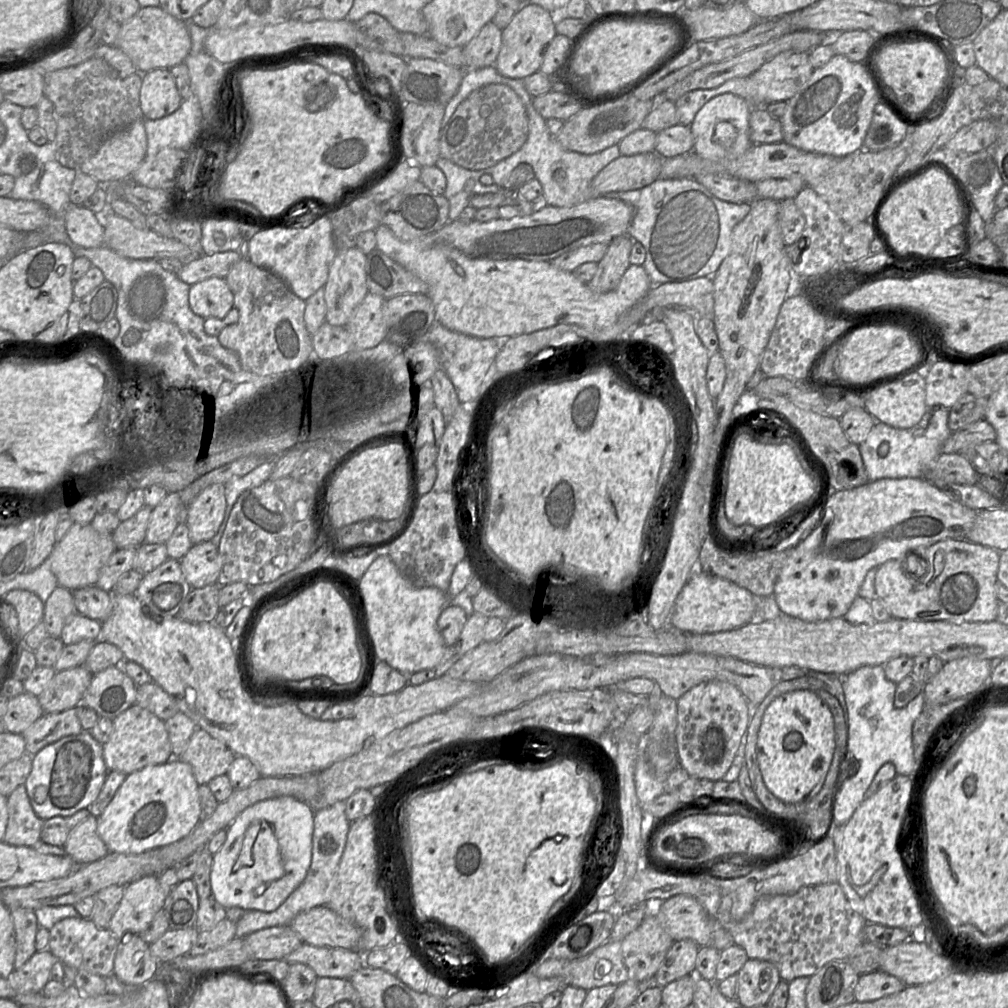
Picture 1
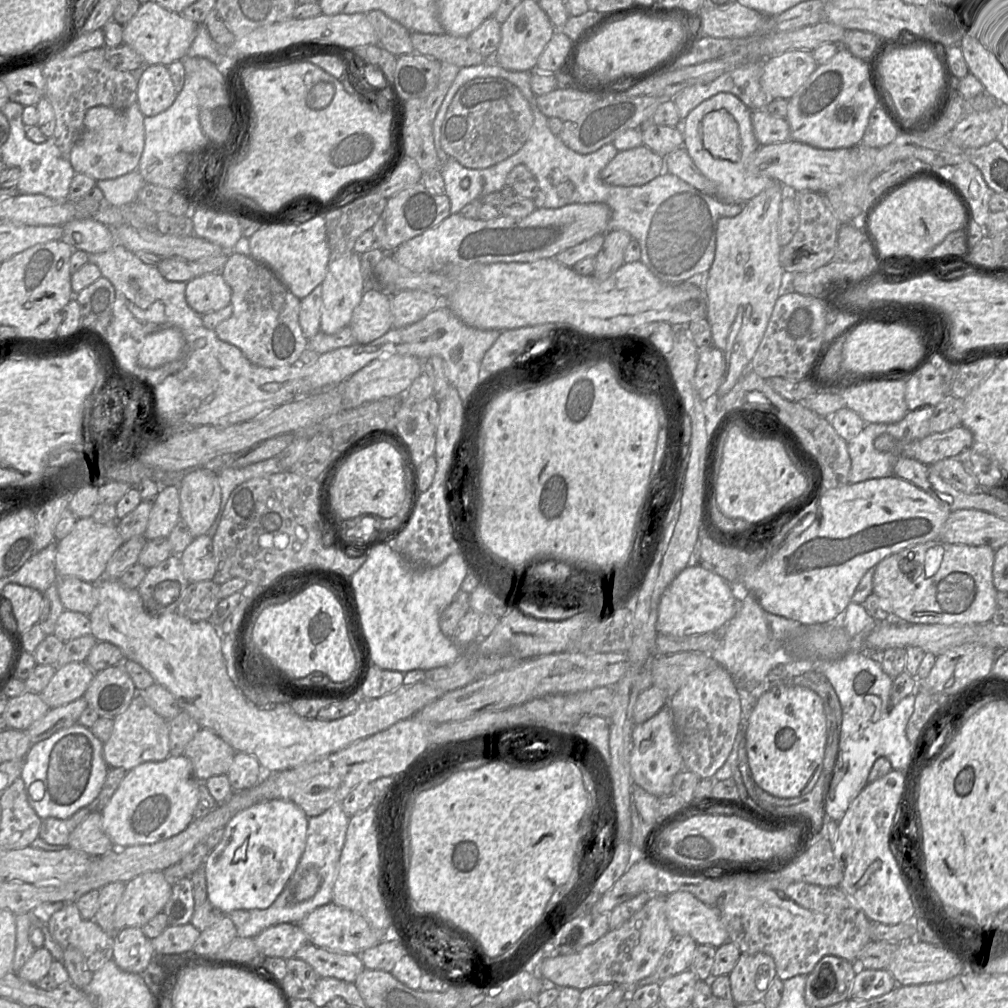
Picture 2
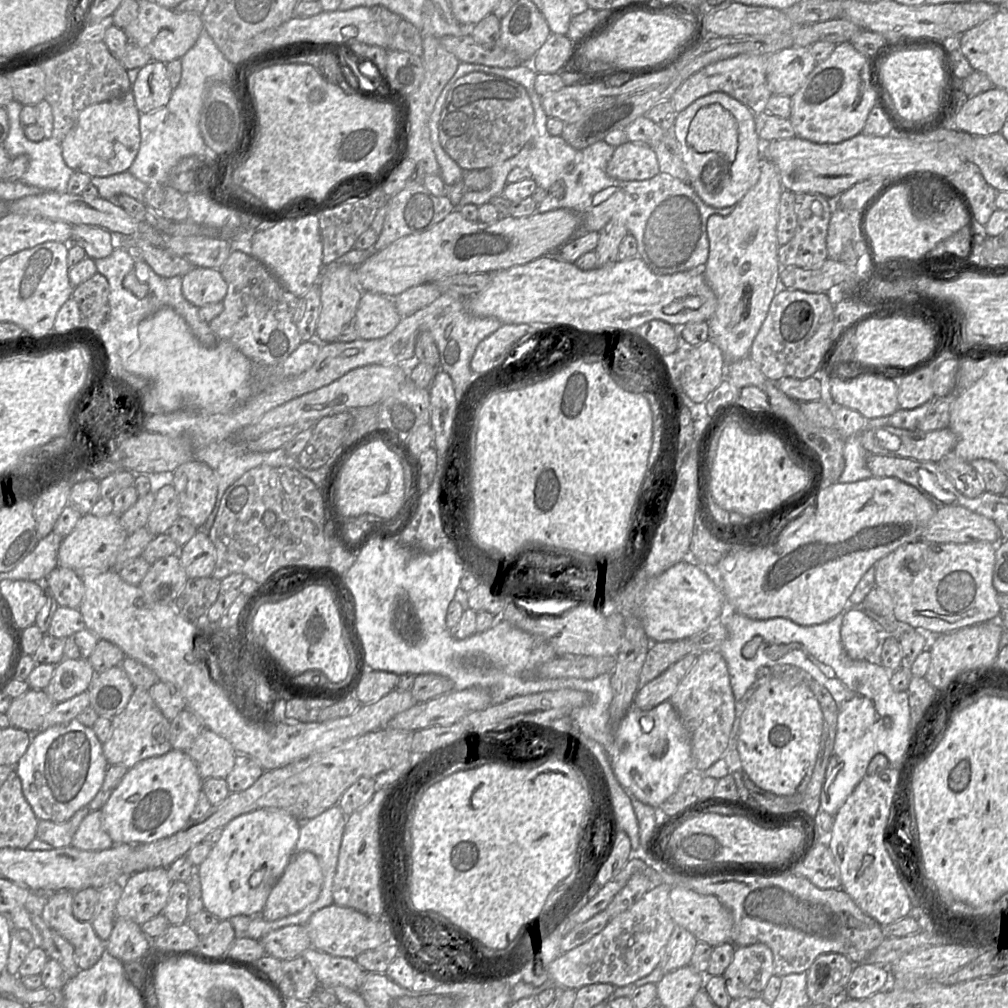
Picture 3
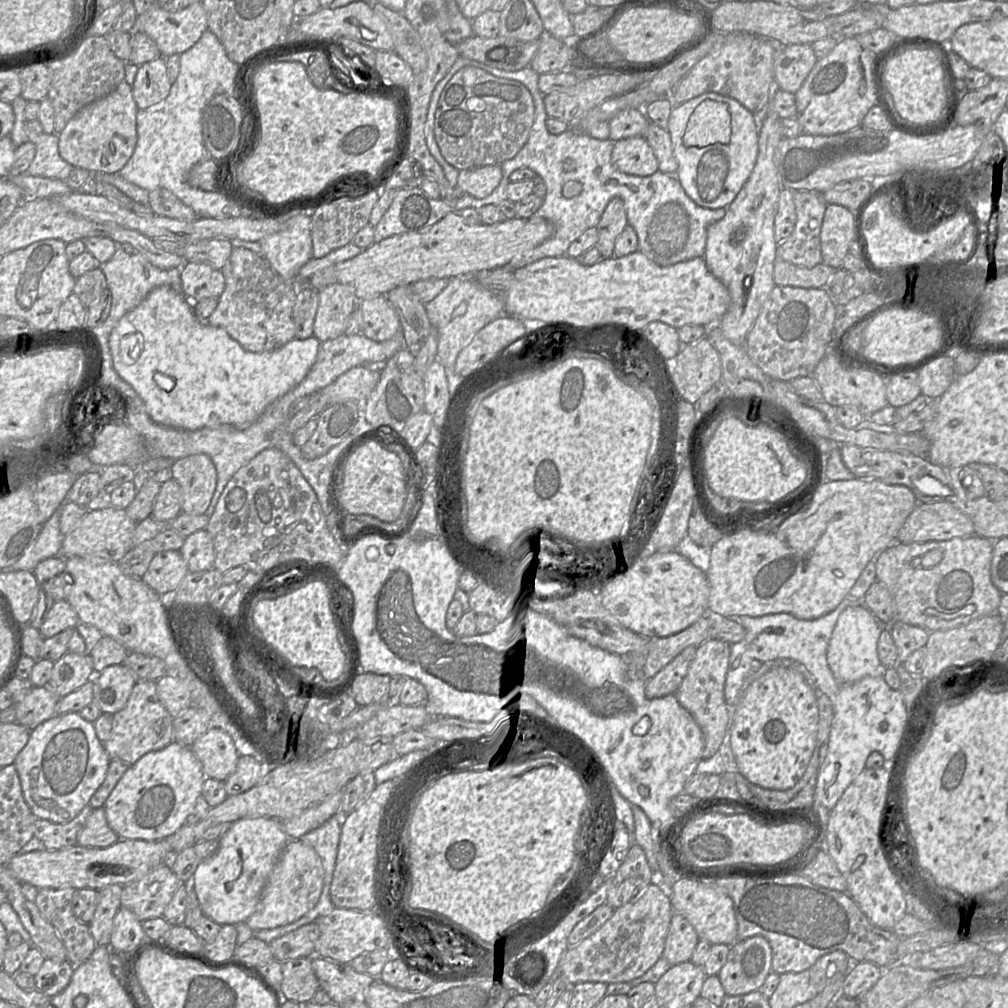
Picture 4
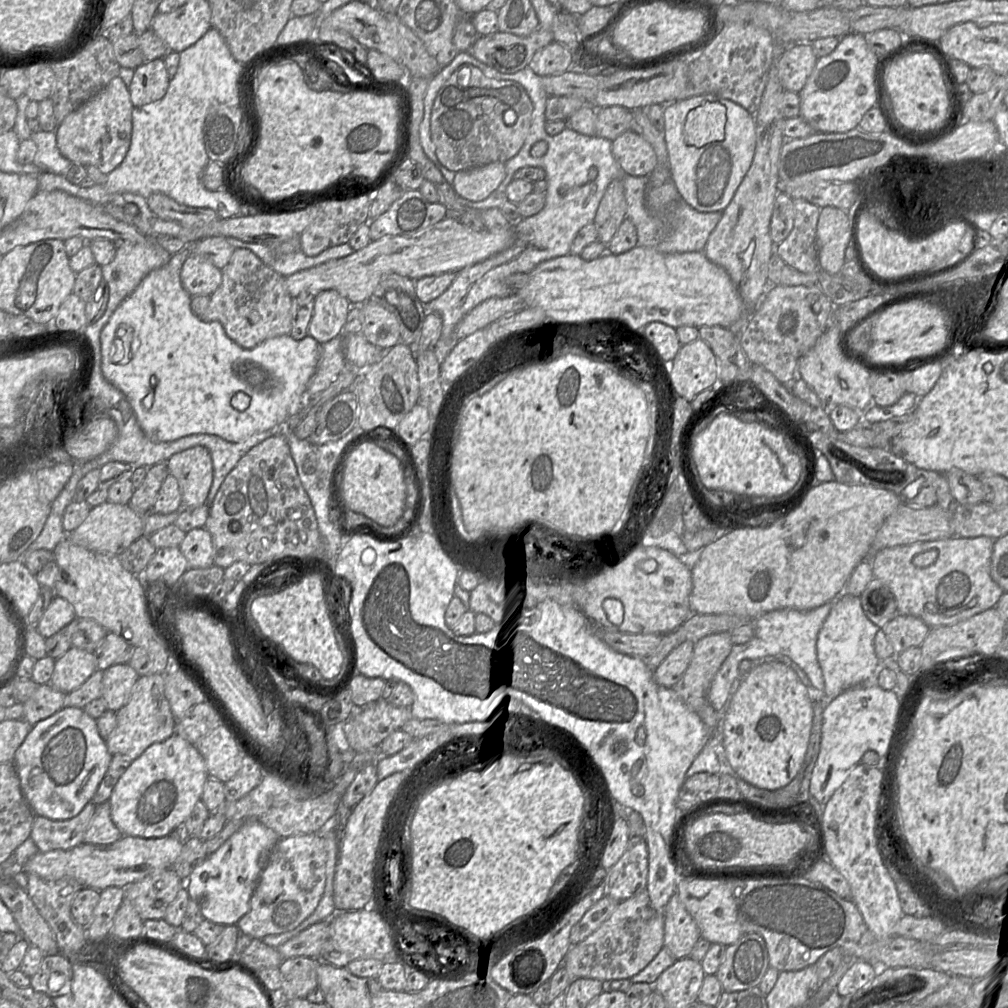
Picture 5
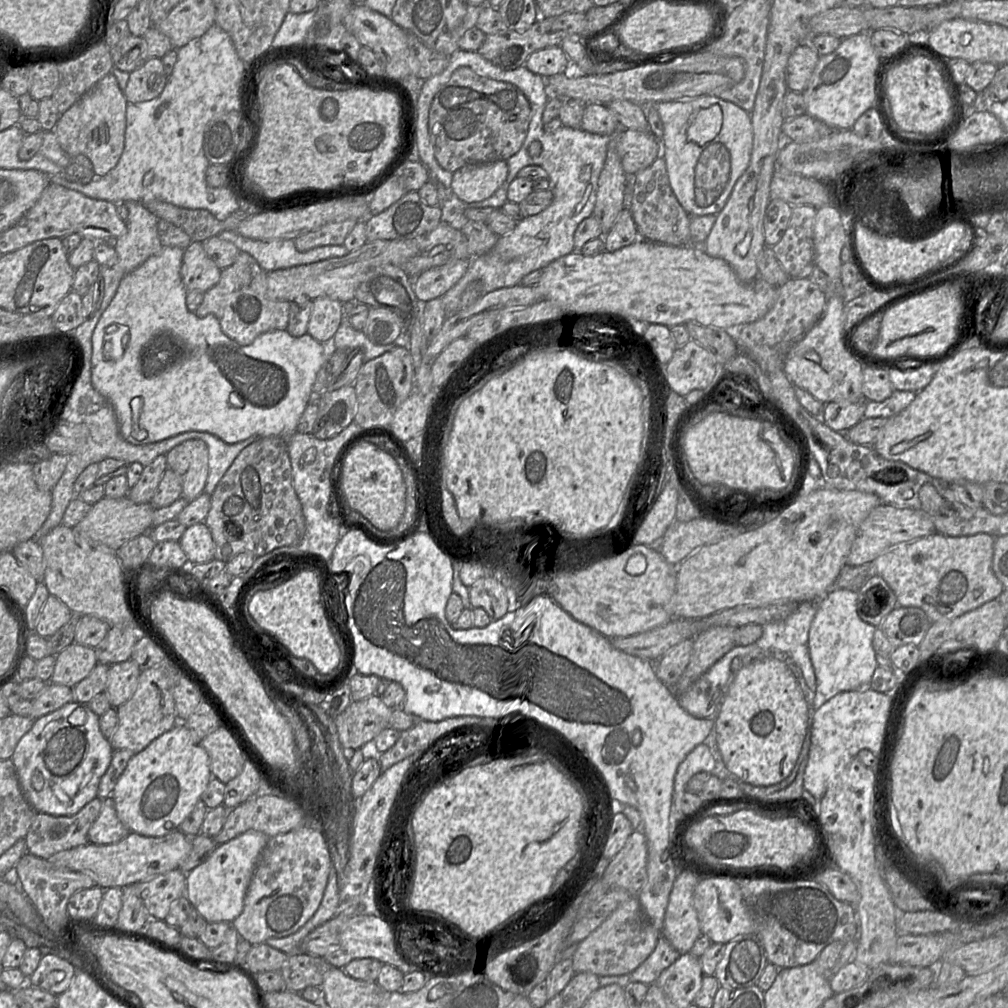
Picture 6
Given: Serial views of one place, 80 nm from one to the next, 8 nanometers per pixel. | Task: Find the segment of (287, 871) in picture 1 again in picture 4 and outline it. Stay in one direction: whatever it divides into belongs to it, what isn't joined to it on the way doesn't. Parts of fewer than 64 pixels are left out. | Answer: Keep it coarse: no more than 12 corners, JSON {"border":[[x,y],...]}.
{"border":[[276,819],[229,825],[192,876],[203,915],[246,922],[290,840]]}

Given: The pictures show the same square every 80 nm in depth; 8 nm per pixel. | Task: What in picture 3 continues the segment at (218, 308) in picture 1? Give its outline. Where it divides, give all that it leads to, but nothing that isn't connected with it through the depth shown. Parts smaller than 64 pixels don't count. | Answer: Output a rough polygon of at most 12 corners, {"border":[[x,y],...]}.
{"border":[[194,267],[182,277],[183,296],[198,308],[222,302],[219,269]]}

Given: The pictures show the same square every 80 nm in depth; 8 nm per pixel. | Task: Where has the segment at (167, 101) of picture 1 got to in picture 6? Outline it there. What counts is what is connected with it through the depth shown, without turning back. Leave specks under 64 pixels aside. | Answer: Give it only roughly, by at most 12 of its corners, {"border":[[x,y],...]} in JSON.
{"border":[[161,58],[130,72],[127,102],[157,98],[167,79]]}

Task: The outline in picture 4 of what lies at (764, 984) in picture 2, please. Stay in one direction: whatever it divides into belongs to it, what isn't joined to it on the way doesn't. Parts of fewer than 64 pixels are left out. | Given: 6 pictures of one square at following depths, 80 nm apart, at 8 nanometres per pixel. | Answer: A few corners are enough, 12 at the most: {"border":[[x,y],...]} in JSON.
{"border":[[763,936],[737,940],[717,974],[726,995],[759,990],[772,971]]}

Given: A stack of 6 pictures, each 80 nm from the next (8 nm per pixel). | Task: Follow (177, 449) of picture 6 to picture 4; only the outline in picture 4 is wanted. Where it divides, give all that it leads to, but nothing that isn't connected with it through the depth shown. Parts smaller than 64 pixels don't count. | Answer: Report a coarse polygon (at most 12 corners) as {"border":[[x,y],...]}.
{"border":[[193,454],[170,467],[182,512],[204,514],[217,484],[209,456]]}

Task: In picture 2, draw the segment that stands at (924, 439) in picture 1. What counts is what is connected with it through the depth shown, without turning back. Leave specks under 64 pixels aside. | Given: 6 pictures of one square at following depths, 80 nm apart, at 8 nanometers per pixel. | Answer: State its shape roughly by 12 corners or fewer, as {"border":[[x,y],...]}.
{"border":[[934,407],[866,423],[847,443],[849,483],[892,476],[903,447],[931,434]]}

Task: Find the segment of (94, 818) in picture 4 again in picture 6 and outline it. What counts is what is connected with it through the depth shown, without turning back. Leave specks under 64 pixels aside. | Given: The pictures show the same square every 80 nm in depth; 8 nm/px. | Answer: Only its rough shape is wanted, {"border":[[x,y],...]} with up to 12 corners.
{"border":[[102,800],[88,830],[88,842],[113,844],[129,832],[114,800]]}

